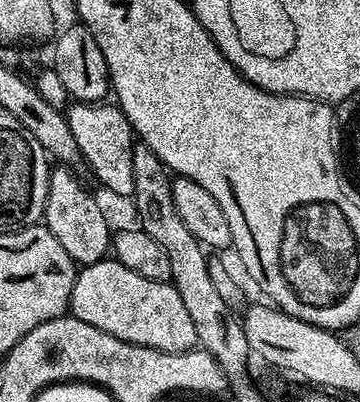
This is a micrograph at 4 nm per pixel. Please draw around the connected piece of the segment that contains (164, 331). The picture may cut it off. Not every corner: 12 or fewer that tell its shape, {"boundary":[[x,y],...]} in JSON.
{"boundary":[[81,266],[71,314],[127,343],[197,346],[172,283]]}

